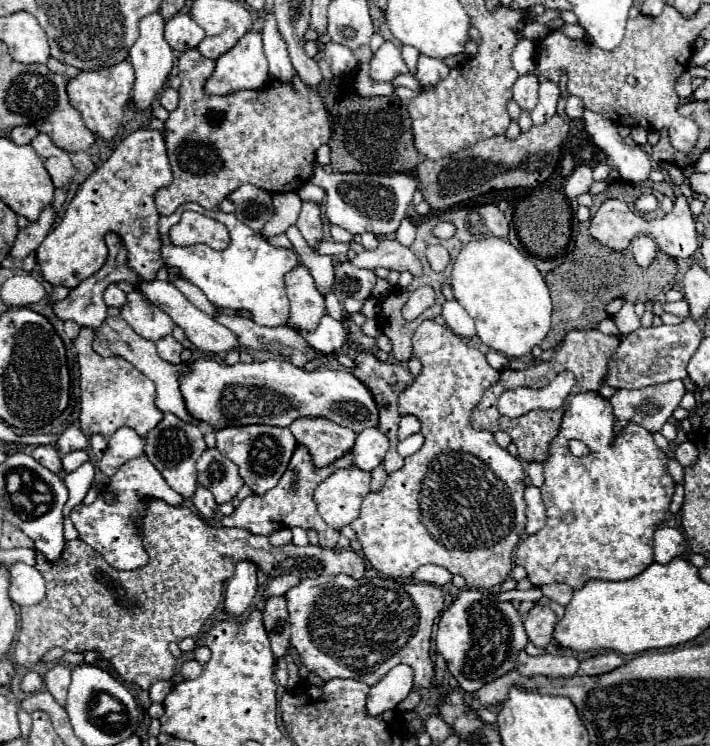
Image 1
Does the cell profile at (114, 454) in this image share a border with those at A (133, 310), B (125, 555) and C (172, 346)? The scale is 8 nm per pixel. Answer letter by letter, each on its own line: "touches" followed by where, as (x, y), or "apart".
A: apart
B: touches (124, 463)
C: apart

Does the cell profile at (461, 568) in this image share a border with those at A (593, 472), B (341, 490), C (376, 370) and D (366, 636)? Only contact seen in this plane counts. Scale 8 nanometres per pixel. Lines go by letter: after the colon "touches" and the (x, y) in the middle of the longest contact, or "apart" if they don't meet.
A: touches (516, 548)
B: touches (359, 508)
C: touches (398, 397)
D: touches (393, 578)

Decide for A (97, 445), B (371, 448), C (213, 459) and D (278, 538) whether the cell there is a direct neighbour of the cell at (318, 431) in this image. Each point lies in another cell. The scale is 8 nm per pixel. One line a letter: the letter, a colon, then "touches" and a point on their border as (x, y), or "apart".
A: apart
B: touches (353, 442)
C: apart
D: apart

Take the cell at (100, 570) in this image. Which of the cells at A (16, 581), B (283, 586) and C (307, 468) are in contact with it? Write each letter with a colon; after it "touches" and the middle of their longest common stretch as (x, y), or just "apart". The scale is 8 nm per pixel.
A: touches (45, 587)
B: touches (286, 573)
C: touches (243, 529)

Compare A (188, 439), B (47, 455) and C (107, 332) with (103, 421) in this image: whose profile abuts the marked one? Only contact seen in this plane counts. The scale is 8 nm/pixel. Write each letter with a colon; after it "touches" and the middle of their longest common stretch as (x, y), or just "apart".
A: touches (155, 426)
B: apart
C: touches (134, 366)

